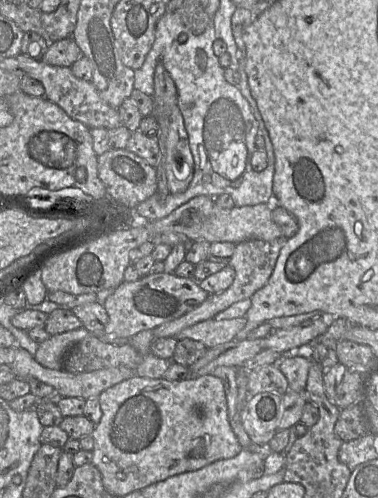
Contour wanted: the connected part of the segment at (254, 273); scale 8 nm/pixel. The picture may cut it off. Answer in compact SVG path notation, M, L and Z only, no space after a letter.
M280 237L271 241L255 239L237 243L232 256L228 259L228 265L235 271L235 278L231 286L220 293L210 294L203 303L182 317L158 326L153 330L154 337L174 337L185 328L201 321L214 318L219 312L227 309L232 304L244 299L250 299L256 291L267 284L275 267L280 250L287 239L289 238Z

